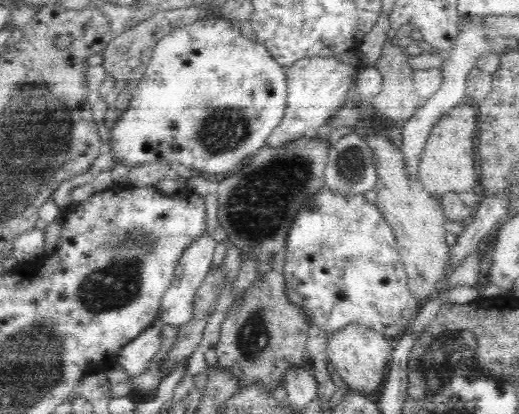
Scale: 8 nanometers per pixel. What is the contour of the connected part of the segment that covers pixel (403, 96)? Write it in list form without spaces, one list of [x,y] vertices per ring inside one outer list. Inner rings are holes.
[[[390,41],[383,48],[381,59],[377,63],[376,68],[383,76],[383,87],[381,91],[371,100],[370,105],[374,107],[378,113],[384,118],[389,118],[398,125],[407,122],[415,110],[422,105],[422,100],[416,95],[412,77],[414,76],[413,68],[410,62],[414,57],[414,49],[400,48],[394,41]]]

